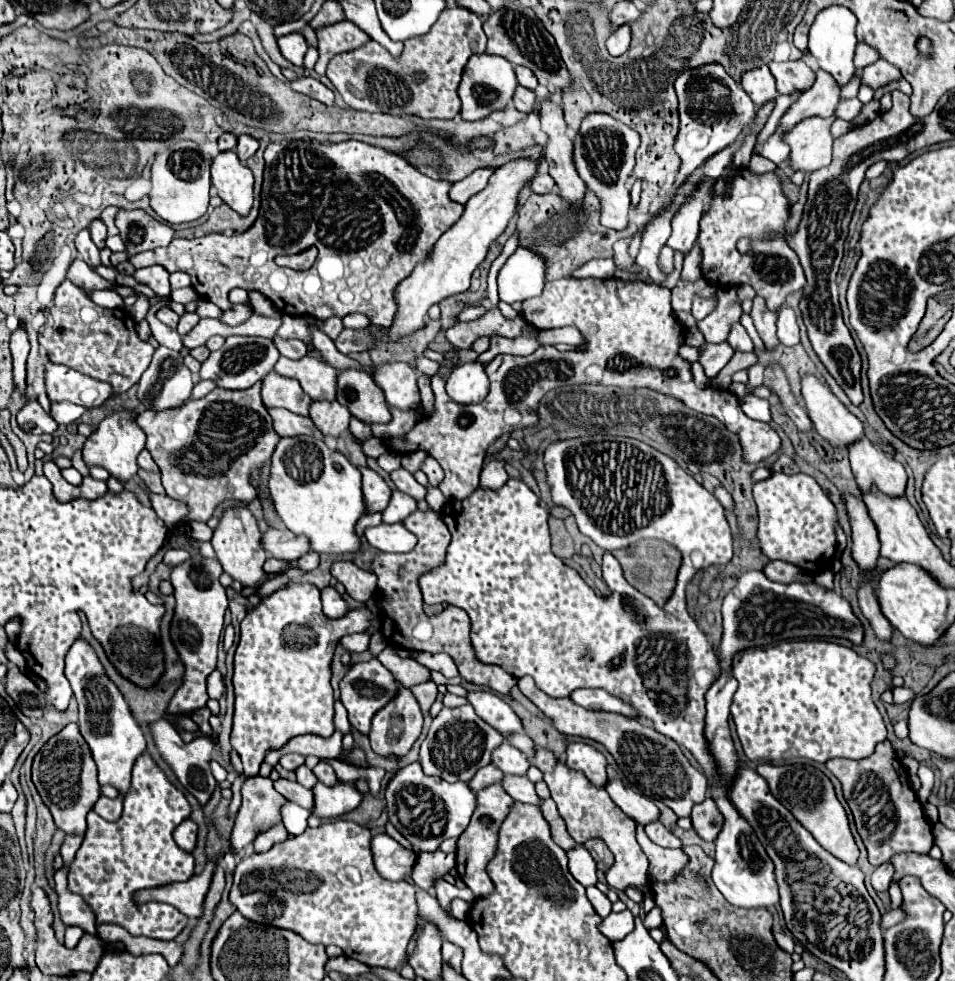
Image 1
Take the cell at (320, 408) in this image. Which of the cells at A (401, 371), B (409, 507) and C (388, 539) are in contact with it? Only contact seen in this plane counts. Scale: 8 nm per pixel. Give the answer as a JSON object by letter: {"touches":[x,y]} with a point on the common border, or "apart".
{"A":"apart","B":"apart","C":"apart"}

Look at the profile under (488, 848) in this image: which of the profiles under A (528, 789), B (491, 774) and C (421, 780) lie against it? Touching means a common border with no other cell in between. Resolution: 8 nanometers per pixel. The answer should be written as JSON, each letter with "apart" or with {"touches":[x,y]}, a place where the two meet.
{"A":{"touches":[506,792]},"B":{"touches":[488,786]},"C":{"touches":[470,816]}}

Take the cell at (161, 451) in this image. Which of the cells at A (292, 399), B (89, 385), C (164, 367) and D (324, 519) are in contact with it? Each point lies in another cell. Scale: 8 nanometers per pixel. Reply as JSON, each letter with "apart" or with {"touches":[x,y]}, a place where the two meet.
{"A":{"touches":[261,396]},"B":"apart","C":{"touches":[166,408]},"D":{"touches":[276,448]}}

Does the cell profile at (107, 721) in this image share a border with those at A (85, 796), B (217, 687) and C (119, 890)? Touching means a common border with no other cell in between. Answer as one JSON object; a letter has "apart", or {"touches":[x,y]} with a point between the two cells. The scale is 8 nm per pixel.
{"A":{"touches":[90,753]},"B":"apart","C":{"touches":[131,773]}}

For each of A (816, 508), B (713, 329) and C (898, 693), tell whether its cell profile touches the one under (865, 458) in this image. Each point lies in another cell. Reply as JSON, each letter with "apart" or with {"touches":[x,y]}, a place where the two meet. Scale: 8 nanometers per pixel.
{"A":"apart","B":"apart","C":"apart"}

